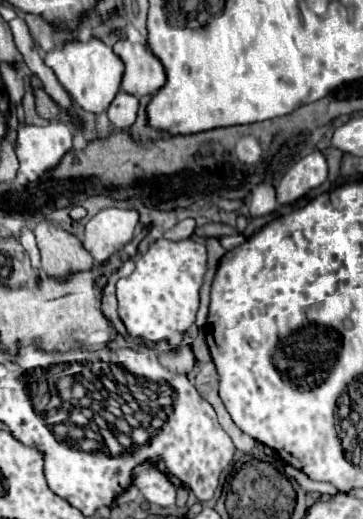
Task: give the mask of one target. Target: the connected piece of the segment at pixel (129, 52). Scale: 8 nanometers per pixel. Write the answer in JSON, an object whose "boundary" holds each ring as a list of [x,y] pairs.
{"boundary":[[[120,39],[114,45],[114,53],[124,63],[122,89],[130,95],[154,95],[164,83],[166,73],[156,55],[148,51],[142,43],[130,43],[128,39]]]}

